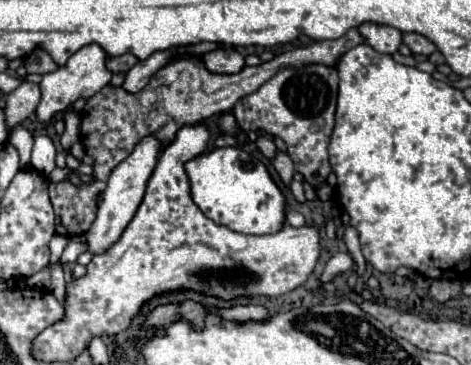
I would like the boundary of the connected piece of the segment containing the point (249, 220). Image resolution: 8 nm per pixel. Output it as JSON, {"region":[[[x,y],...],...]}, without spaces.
{"region":[[[218,147],[210,153],[202,153],[184,163],[186,175],[190,179],[190,197],[200,207],[200,211],[218,225],[226,225],[238,233],[246,235],[266,235],[278,233],[286,221],[286,197],[282,189],[270,177],[266,165],[254,155],[246,153],[240,147]]]}

